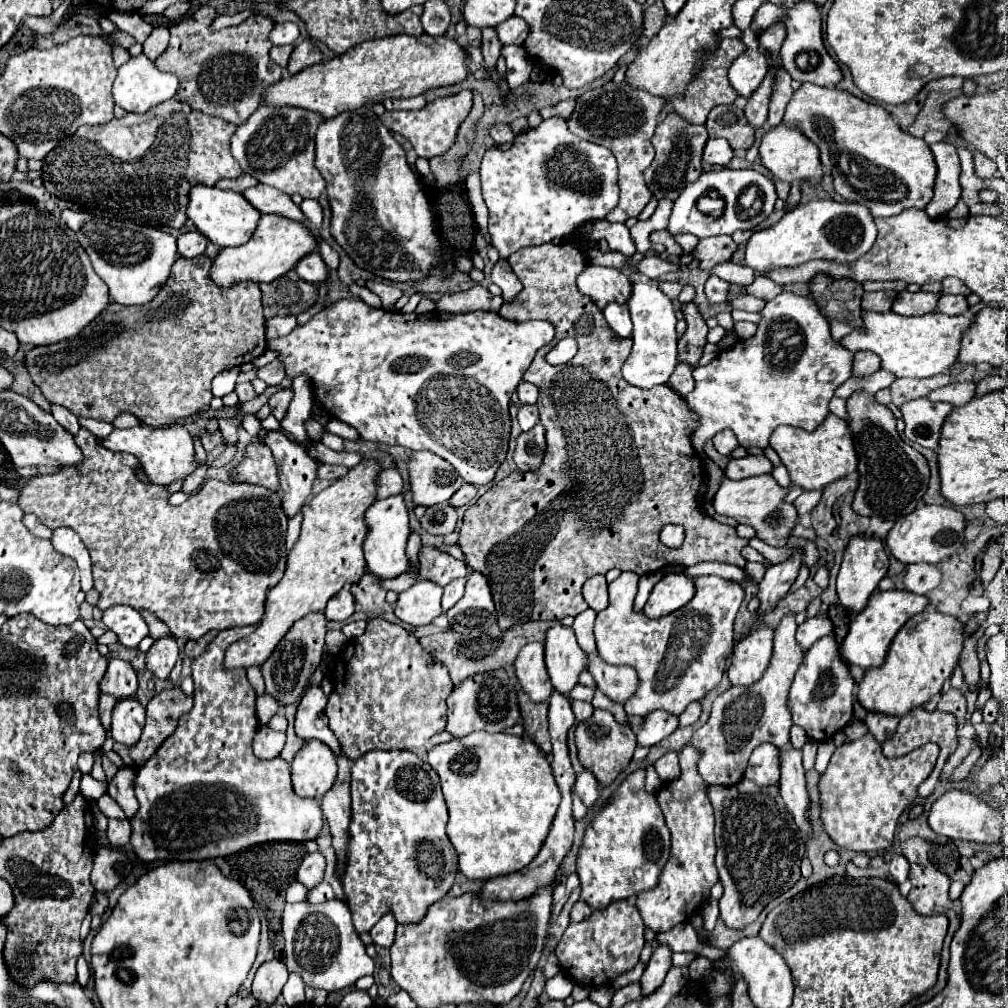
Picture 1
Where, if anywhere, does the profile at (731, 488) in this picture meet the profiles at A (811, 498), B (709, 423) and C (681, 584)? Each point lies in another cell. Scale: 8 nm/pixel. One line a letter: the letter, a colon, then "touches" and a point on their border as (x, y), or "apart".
A: touches (796, 510)
B: apart
C: apart

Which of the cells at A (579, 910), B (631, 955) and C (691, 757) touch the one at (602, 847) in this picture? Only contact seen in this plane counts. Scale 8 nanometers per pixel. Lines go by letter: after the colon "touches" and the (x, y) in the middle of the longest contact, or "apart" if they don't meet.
A: touches (586, 903)
B: touches (613, 901)
C: touches (670, 848)

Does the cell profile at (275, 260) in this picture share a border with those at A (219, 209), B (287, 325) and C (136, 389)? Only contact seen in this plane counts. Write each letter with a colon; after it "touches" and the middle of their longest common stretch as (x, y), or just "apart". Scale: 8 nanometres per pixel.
A: touches (248, 240)
B: apart
C: touches (229, 285)

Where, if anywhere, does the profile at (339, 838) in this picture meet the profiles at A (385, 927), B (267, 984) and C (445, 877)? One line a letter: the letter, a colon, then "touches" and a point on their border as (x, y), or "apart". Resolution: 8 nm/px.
A: apart
B: apart
C: touches (349, 820)

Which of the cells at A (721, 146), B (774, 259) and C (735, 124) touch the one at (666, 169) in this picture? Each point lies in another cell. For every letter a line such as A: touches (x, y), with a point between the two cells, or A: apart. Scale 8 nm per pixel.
A: touches (702, 152)
B: apart
C: touches (706, 130)

